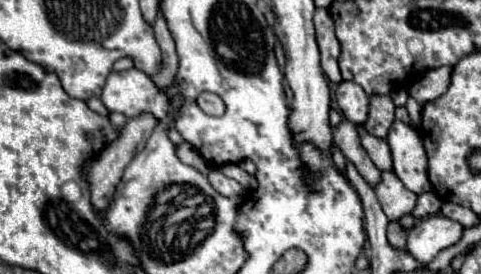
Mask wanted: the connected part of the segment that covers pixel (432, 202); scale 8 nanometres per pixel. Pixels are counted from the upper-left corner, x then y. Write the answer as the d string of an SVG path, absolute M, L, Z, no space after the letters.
M423 193L417 197L413 217L421 219L421 217L427 217L429 213L439 213L439 209L441 209L441 199L435 193Z

